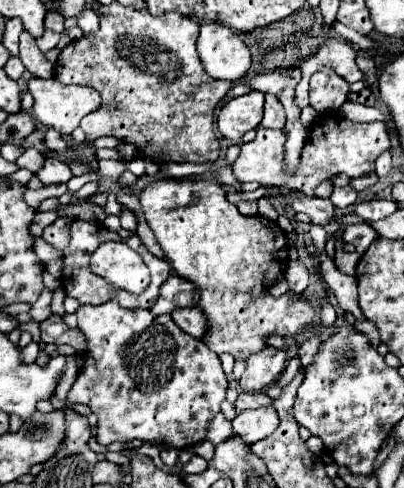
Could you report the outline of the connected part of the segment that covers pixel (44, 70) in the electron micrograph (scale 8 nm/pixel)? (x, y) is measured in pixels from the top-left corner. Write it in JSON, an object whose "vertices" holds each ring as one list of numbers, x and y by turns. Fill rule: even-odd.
{"vertices":[[28,31,20,33,20,55,18,55,24,63,24,67,42,79,48,79,54,75,54,65,44,57,44,53,36,47,34,37,30,37]]}

